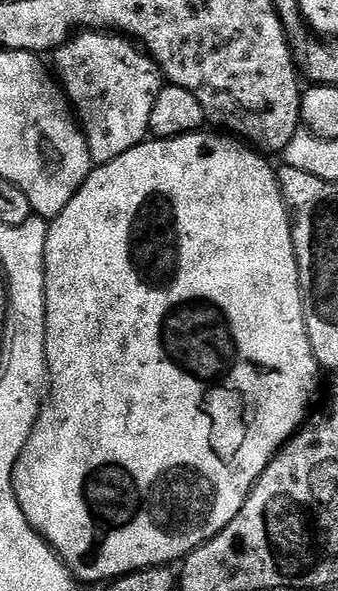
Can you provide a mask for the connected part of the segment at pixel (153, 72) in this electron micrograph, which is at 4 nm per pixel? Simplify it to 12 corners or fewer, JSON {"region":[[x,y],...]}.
{"region":[[121,33],[53,52],[91,164],[147,142],[164,76]]}

